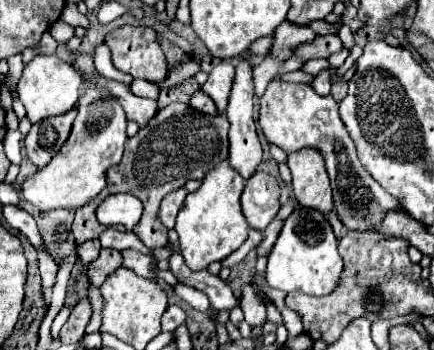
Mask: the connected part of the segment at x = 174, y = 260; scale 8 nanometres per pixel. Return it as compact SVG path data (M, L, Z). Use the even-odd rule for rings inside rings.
M168 243L168 247L172 249L172 255L168 257L168 263L170 263L170 271L174 273L174 277L184 283L184 285L190 285L202 293L208 295L210 299L210 305L218 311L222 309L234 309L234 305L238 305L238 299L234 297L232 289L216 275L208 273L206 269L204 271L192 271L188 269L188 265L184 265L184 257L180 257L180 251L176 245Z

